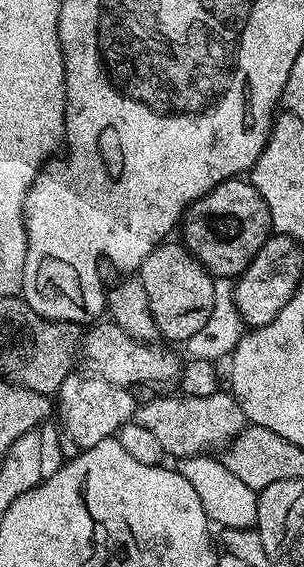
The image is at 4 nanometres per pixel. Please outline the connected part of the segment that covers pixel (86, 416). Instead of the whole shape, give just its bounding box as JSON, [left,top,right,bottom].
[56,371,136,449]

